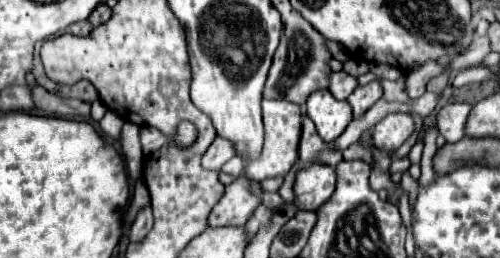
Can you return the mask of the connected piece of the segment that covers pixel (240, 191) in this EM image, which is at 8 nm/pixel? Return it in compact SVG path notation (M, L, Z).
M244 175L226 185L222 199L208 215L208 227L242 227L246 223L254 211L254 205L258 205L258 197L250 193L248 185L250 181Z

